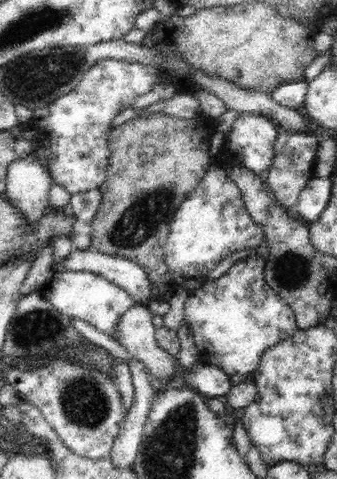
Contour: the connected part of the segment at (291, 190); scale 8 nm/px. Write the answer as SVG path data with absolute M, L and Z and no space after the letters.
M283 130L277 135L277 139L273 143L273 161L265 171L265 181L274 202L281 204L285 209L293 207L297 203L305 183L314 177L313 163L315 163L315 153L317 153L319 144L315 135Z

